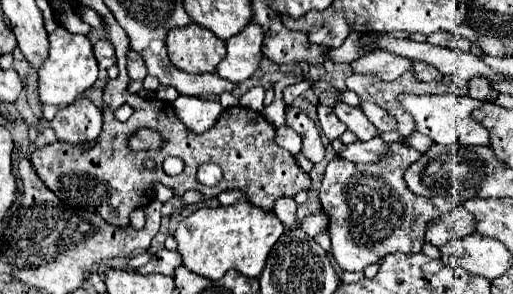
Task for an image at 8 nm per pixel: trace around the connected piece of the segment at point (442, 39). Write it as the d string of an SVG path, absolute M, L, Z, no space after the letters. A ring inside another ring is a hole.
M436 32L436 34L430 34L428 36L428 42L434 44L434 46L448 46L448 48L458 48L462 52L468 52L472 42L462 38L462 36L456 36L456 34L450 34L450 32Z

